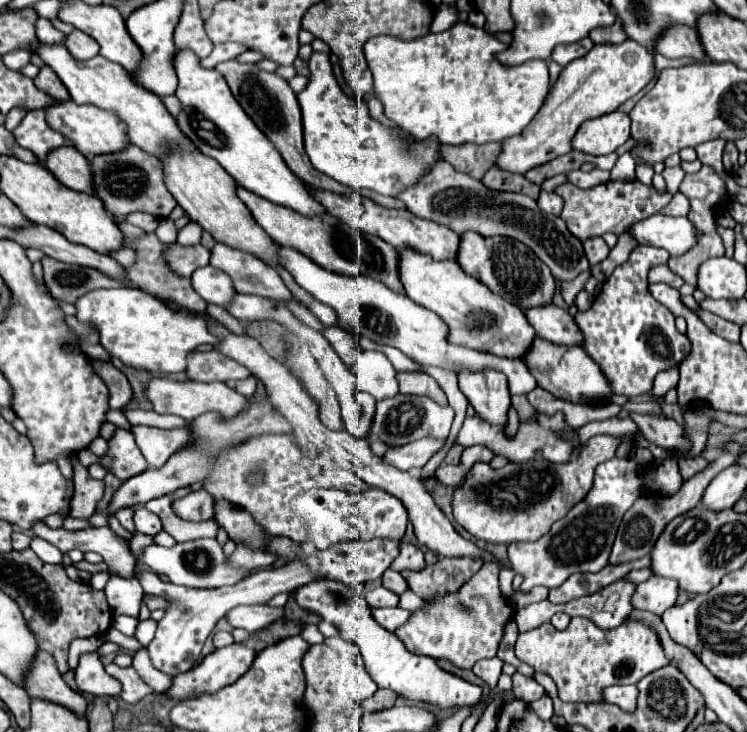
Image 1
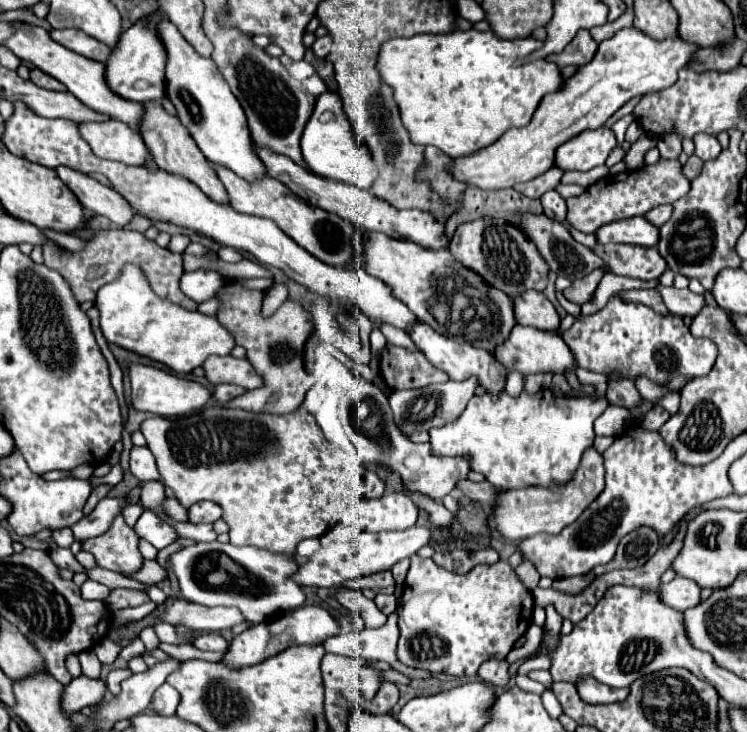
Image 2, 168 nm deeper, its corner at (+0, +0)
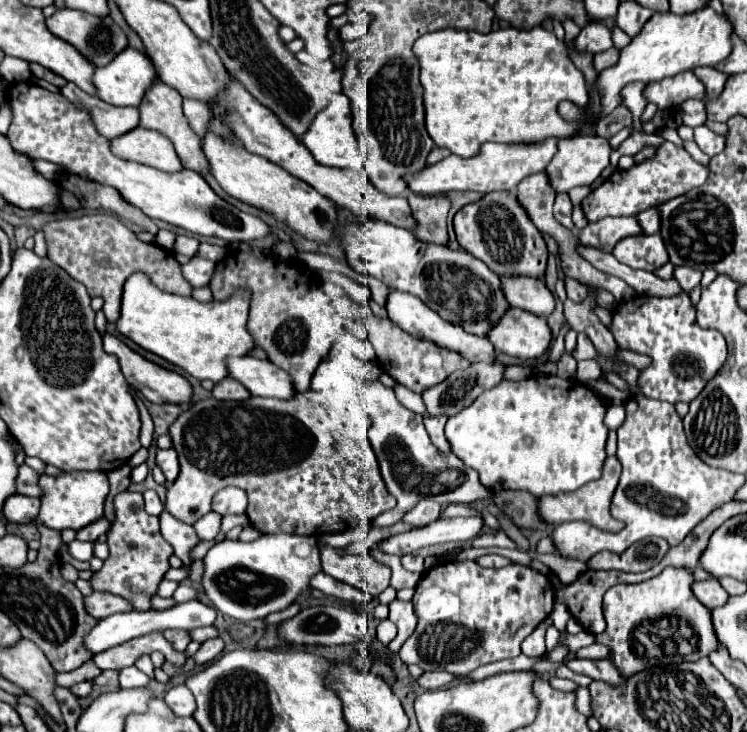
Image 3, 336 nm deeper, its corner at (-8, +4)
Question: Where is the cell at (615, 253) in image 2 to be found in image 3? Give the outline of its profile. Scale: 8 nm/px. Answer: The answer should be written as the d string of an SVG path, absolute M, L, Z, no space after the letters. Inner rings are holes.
M642 234L642 236L630 236L626 240L620 240L614 246L612 254L616 256L618 262L648 272L654 272L656 268L668 262L668 252L664 248L660 234L652 234L652 236Z

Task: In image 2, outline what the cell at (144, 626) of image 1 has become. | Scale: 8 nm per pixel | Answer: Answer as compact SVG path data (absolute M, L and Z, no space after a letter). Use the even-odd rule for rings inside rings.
M156 624L154 630L156 630L158 638L166 644L188 644L190 642L188 634L178 634L174 630L174 626L170 626L170 624Z

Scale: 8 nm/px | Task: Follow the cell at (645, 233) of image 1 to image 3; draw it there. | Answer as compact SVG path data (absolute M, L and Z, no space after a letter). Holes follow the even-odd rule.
M602 218L594 224L588 224L578 232L578 238L586 246L600 248L604 252L612 252L618 240L628 236L642 234L642 226L636 218Z

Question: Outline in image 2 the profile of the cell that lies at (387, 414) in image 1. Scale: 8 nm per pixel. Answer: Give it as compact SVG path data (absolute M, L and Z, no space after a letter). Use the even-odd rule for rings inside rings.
M472 376L466 380L448 380L444 384L430 384L426 388L418 388L418 390L396 390L390 394L390 408L394 412L396 424L400 426L400 430L410 436L418 430L430 430L434 426L444 426L454 422L466 408L468 400L474 396L478 388L478 380L474 380Z

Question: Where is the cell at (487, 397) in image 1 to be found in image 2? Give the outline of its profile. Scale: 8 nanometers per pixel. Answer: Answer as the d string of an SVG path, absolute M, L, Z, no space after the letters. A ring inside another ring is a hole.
M416 320L412 326L410 326L410 338L412 342L418 346L418 350L430 360L430 364L434 364L436 368L442 368L448 372L448 376L452 380L464 380L464 378L470 378L470 376L478 376L478 384L484 386L490 394L498 394L504 390L504 382L506 382L506 368L502 368L502 364L486 350L480 350L480 348L474 348L466 342L456 342L448 336L442 336L438 332L434 332L434 328L430 328L426 322L420 322Z

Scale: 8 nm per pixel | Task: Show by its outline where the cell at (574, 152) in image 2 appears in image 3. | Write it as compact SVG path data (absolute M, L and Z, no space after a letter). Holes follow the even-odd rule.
M580 134L580 136L572 136L572 138L562 138L558 142L558 152L554 154L552 162L546 168L552 188L556 192L568 192L574 186L592 184L600 176L600 172L608 166L610 154L612 154L610 142L598 134Z

